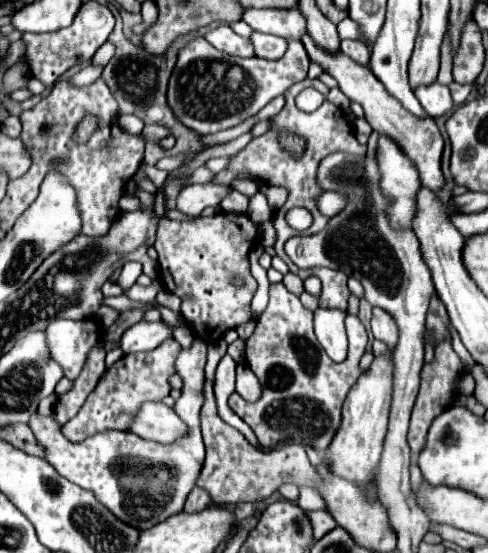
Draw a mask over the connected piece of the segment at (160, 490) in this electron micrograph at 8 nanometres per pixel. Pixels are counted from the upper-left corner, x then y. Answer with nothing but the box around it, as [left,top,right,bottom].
[30,338,208,532]

